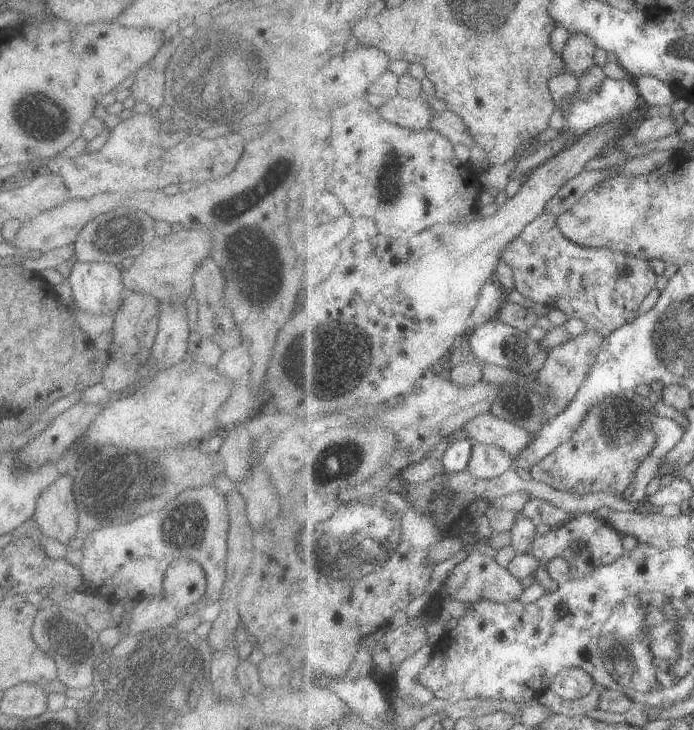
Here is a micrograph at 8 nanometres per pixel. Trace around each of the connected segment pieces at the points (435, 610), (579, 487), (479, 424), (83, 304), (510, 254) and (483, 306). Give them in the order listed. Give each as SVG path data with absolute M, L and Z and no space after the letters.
M473 550L466 560L455 566L445 581L439 592L431 596L425 609L425 613L428 615L429 627L438 617L442 609L442 603L448 596L452 598L452 600L459 600L464 604L467 602L480 602L481 600L506 603L518 600L518 598L526 592L524 584L510 572L509 568L501 566L494 560L494 557L482 554L480 550Z
M612 396L606 402L592 408L592 412L586 416L578 432L572 436L572 440L558 447L552 454L540 461L532 470L535 480L545 482L558 490L576 492L578 494L594 494L605 492L615 495L617 498L624 495L628 486L634 483L634 478L640 470L640 465L656 448L658 433L650 420L650 413L642 410L637 402L633 402L630 396Z
M488 412L470 420L465 430L476 443L496 444L512 454L514 461L522 456L522 452L536 440L537 434L520 428L510 419L504 419Z
M76 262L72 266L68 283L80 310L88 314L116 314L128 290L122 284L120 266L108 262Z
M545 213L508 244L502 258L514 270L515 289L522 296L579 318L586 323L586 331L598 330L606 337L634 322L641 315L642 302L658 286L651 260L576 244L560 228L559 218Z
M490 280L480 293L480 302L472 318L473 329L480 328L498 318L502 307L508 303L508 291L497 280Z

